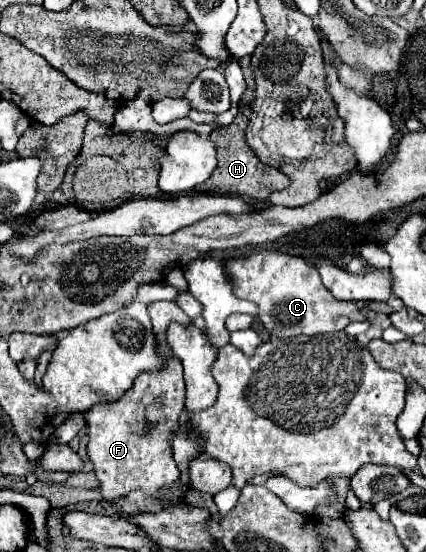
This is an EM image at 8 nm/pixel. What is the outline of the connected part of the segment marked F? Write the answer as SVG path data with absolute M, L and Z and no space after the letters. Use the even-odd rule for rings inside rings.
M155 301L149 305L149 315L153 321L153 331L159 341L159 351L167 357L167 367L157 373L141 373L139 379L135 379L131 391L119 399L119 403L101 403L99 407L93 407L85 421L89 425L89 445L87 453L93 461L95 475L99 481L101 495L107 503L115 503L117 499L129 495L131 491L143 491L149 499L157 501L175 501L183 499L187 489L169 489L163 491L163 487L175 485L179 481L179 469L171 453L169 437L179 427L181 413L185 409L185 383L183 383L183 367L181 361L171 355L171 349L163 343L163 331L167 331L167 325L177 323L191 323L191 319L175 307L175 301ZM161 403L161 429L151 429L145 433L145 407Z

